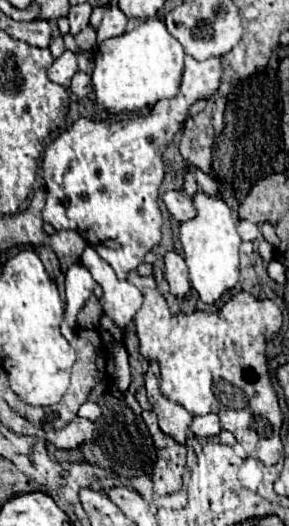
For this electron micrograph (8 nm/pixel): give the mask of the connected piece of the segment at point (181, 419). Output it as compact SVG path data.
M150 361L148 373L146 373L146 389L148 389L148 401L152 403L152 411L158 415L160 429L170 435L174 441L184 443L186 431L192 423L192 415L178 403L166 399L160 391L160 367L156 361Z

